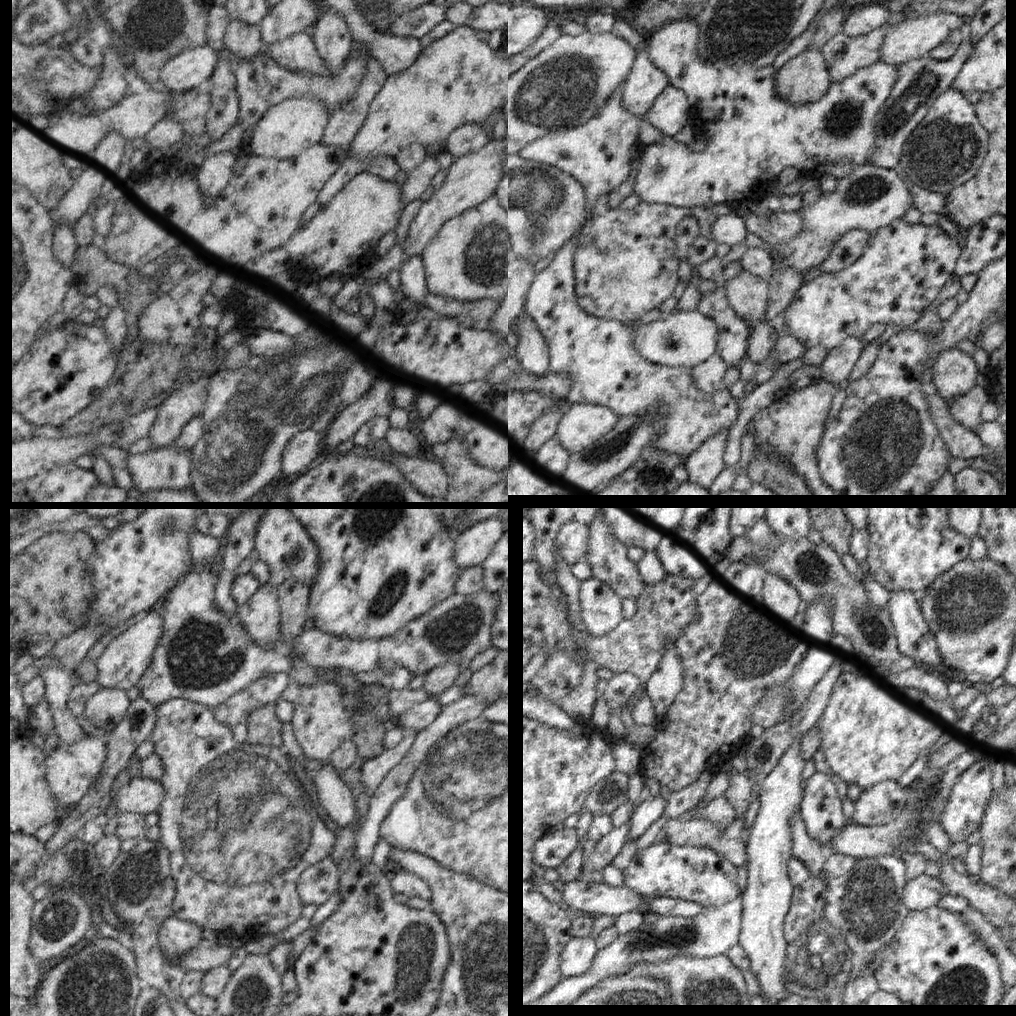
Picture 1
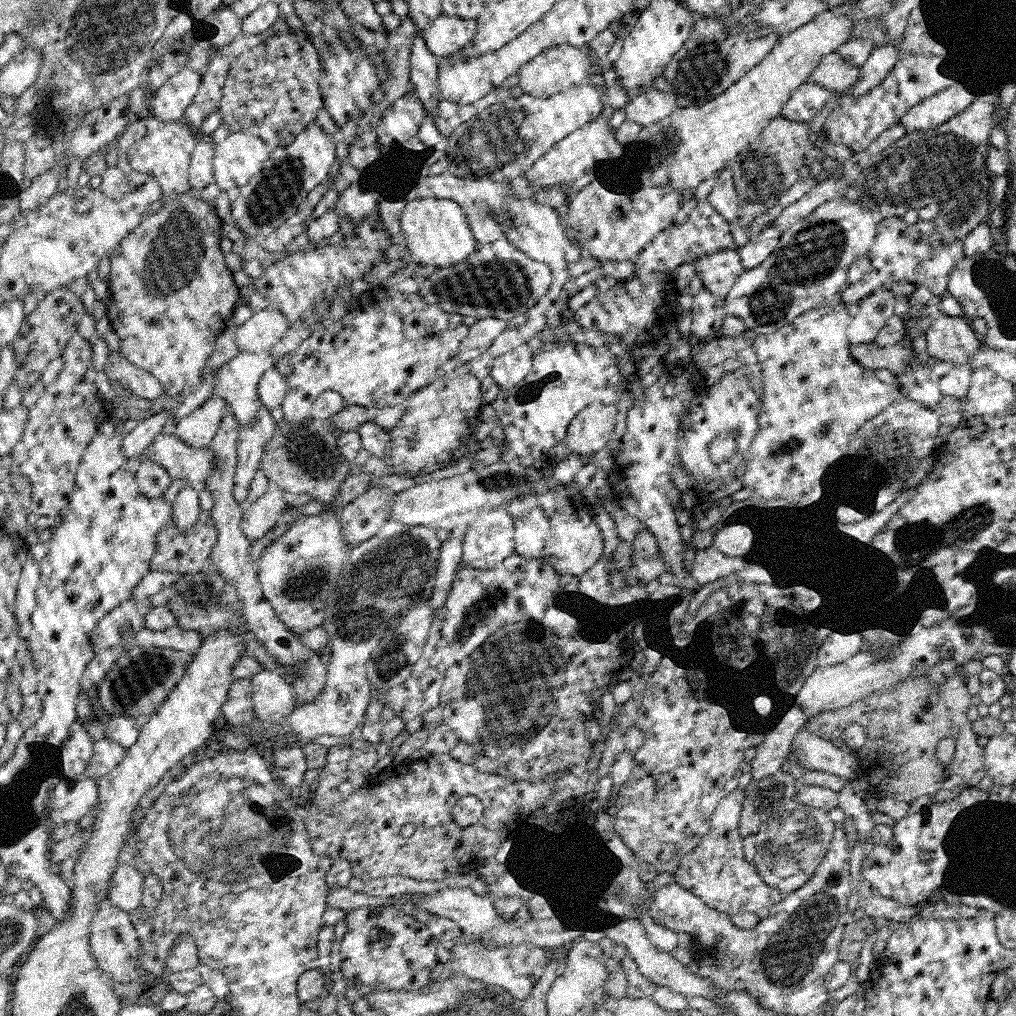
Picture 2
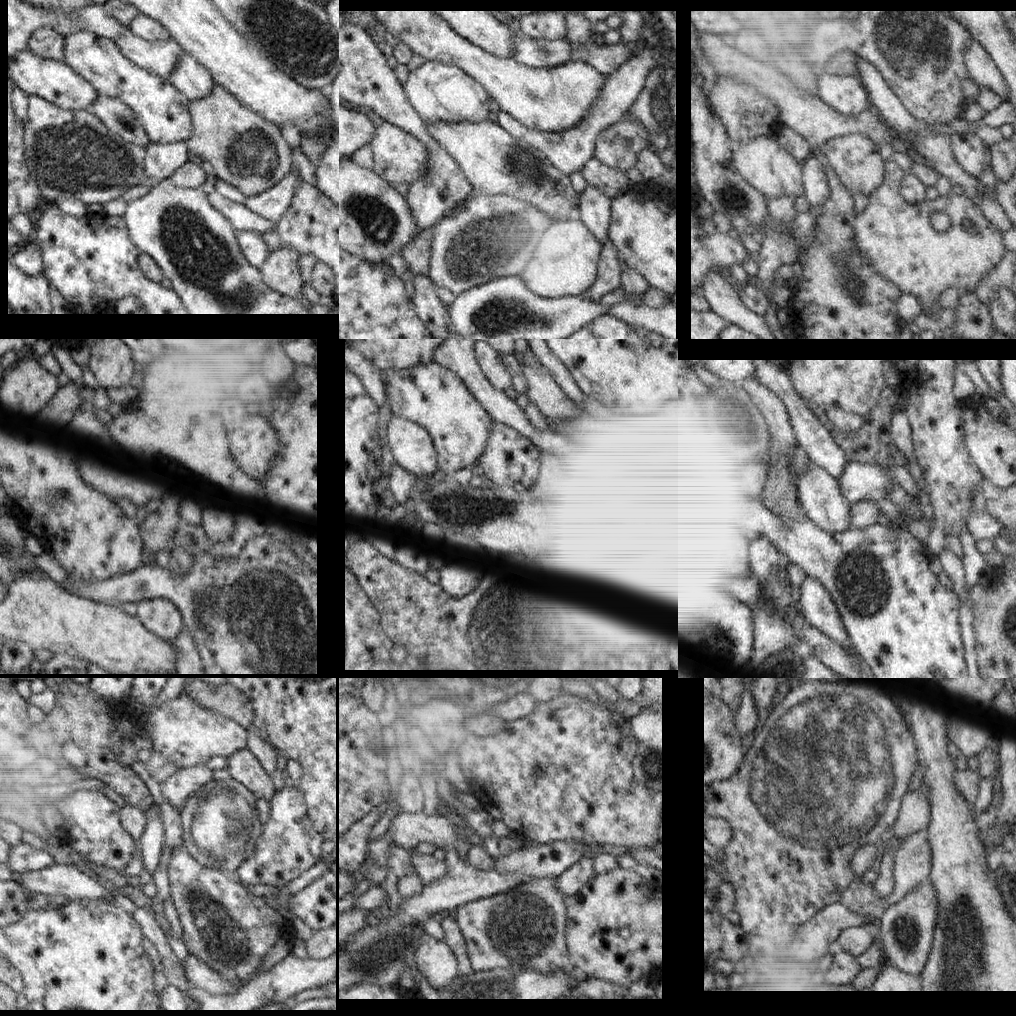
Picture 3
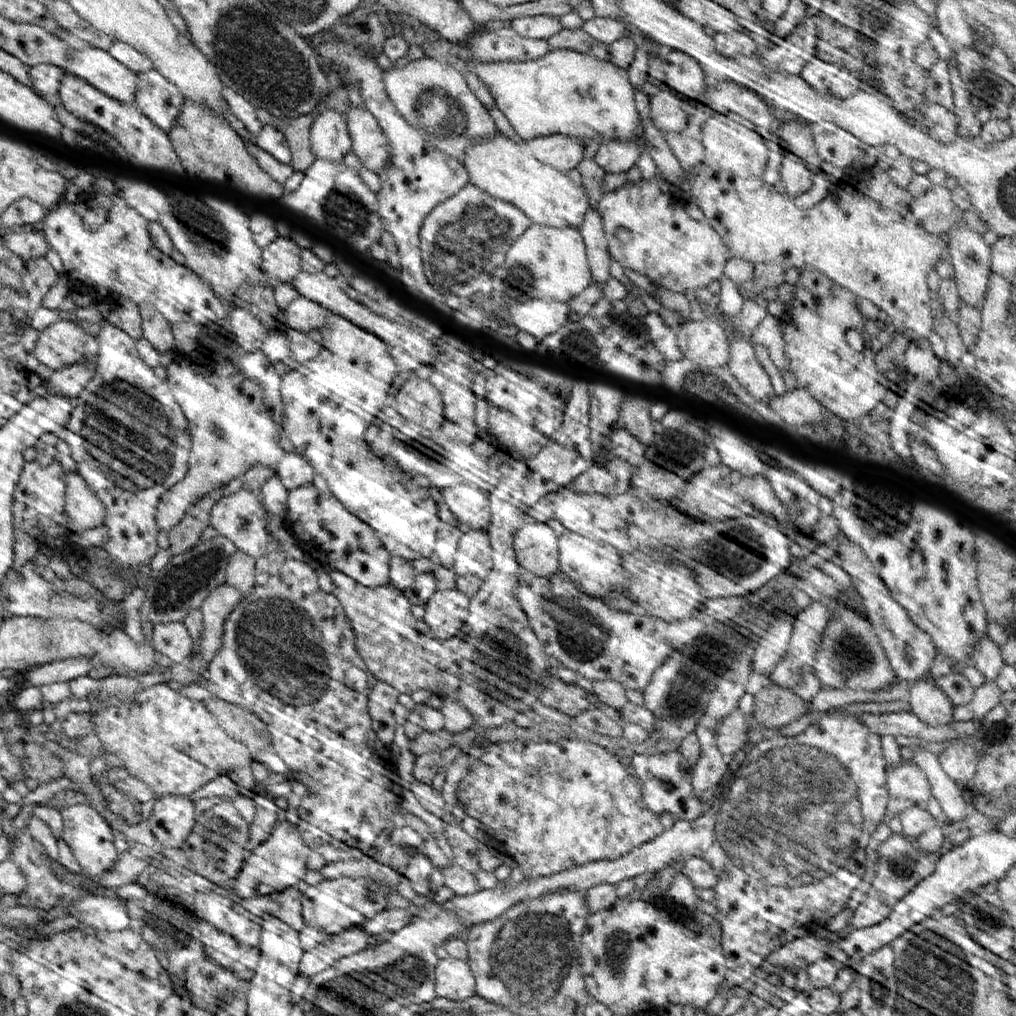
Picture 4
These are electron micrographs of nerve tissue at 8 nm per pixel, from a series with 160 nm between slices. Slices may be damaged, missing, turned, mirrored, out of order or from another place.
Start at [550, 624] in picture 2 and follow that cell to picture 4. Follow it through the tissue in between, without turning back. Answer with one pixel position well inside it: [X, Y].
[446, 612]

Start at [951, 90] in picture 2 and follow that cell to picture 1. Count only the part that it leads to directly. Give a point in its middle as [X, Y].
[998, 57]

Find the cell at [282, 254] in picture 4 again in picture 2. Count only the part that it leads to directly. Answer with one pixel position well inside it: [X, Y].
[719, 270]

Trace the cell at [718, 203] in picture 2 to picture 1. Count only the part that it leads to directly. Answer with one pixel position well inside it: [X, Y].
[779, 228]

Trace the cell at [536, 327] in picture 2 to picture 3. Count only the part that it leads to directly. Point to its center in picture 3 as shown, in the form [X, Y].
[496, 237]

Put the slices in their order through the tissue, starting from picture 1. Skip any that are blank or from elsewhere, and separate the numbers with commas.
1, 4, 3, 2

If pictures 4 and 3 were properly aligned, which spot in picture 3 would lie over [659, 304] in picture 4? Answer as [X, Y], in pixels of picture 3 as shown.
[662, 307]

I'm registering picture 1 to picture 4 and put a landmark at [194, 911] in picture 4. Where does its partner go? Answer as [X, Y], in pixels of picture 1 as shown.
[844, 891]

